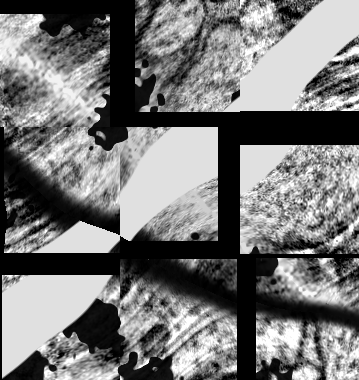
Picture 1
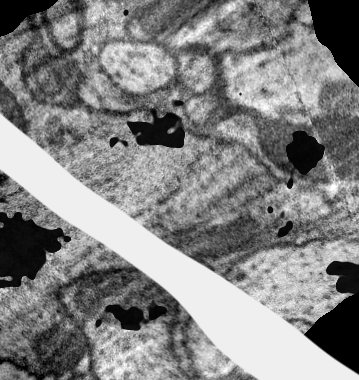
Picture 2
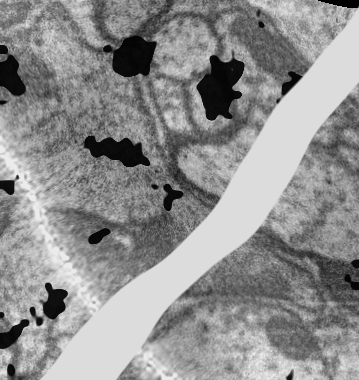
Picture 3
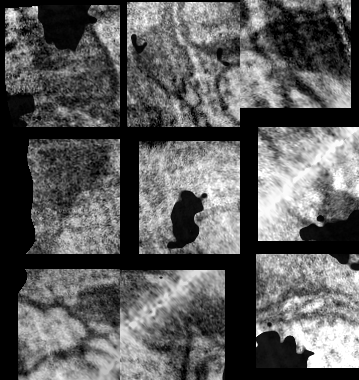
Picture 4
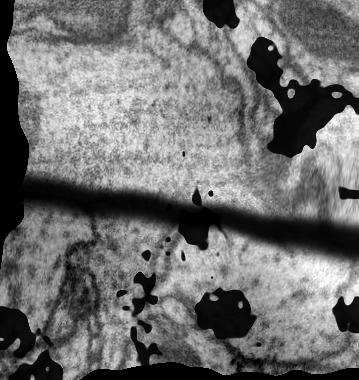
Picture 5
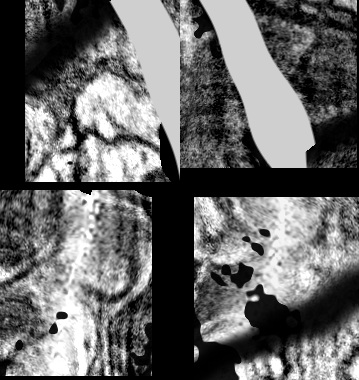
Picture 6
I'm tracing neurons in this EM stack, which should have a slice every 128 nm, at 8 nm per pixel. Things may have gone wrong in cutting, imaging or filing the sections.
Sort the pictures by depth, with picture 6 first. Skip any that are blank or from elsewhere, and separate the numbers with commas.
6, 4, 2, 5, 1, 3

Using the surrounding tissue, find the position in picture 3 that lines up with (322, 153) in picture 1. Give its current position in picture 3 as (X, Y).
(53, 151)

